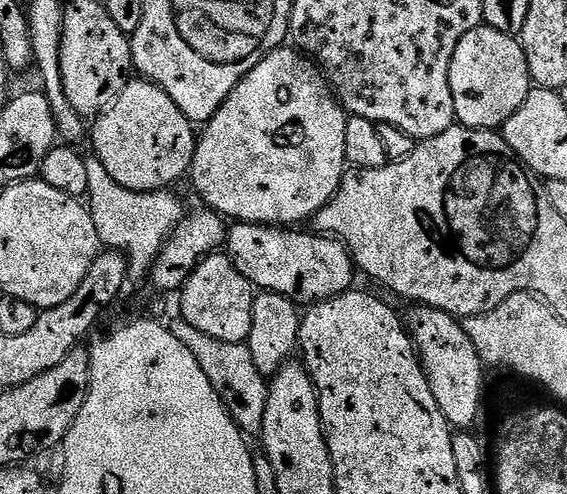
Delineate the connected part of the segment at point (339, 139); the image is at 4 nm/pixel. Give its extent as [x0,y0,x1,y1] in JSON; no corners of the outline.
[188,48,348,228]

